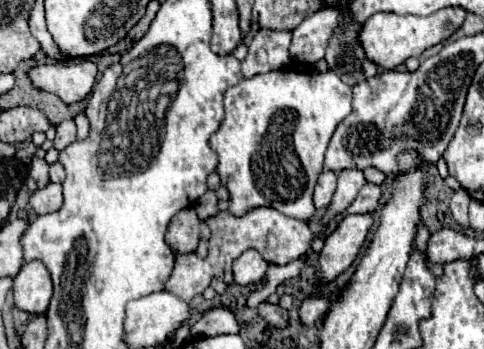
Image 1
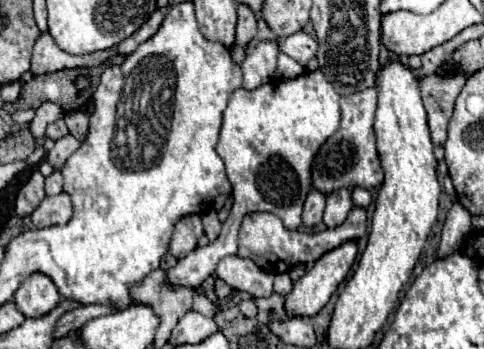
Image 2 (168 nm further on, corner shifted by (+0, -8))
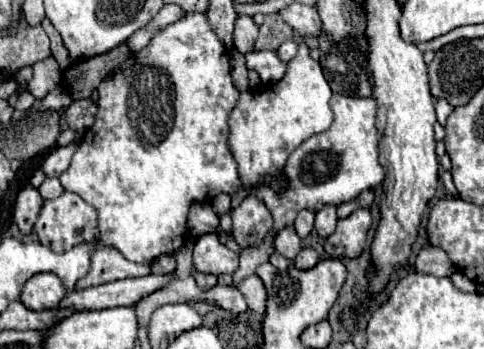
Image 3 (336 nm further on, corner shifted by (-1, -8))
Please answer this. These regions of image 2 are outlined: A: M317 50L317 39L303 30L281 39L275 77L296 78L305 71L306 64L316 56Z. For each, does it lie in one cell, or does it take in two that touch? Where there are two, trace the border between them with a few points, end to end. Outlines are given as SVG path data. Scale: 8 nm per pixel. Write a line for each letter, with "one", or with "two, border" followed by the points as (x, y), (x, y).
A: two, border (279, 51), (283, 51), (304, 67)

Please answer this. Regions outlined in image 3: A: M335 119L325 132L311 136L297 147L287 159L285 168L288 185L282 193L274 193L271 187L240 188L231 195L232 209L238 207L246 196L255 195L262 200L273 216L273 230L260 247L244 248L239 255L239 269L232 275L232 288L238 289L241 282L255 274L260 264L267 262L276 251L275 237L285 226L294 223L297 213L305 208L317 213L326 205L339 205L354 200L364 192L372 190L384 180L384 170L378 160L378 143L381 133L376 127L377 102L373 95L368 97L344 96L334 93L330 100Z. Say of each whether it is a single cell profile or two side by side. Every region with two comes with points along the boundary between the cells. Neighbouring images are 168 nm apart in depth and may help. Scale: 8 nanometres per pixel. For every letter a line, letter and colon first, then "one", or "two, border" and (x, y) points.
A: one

